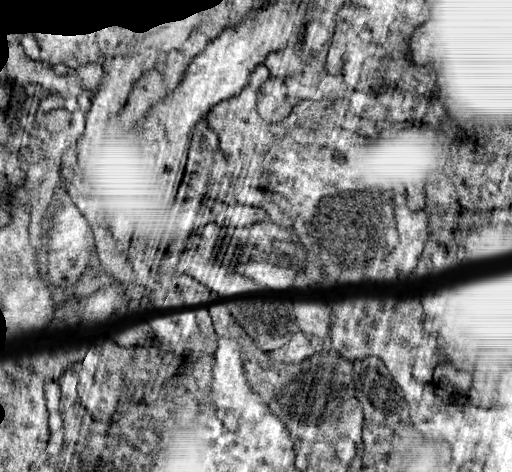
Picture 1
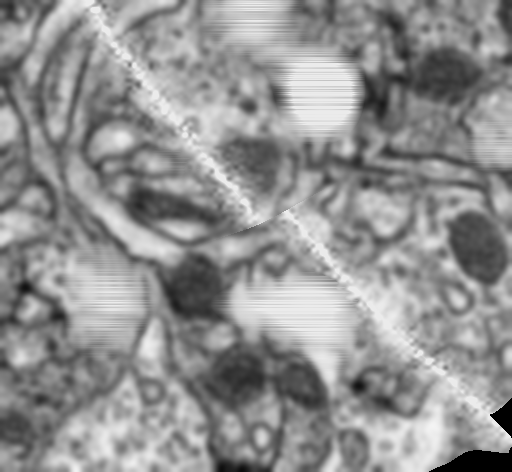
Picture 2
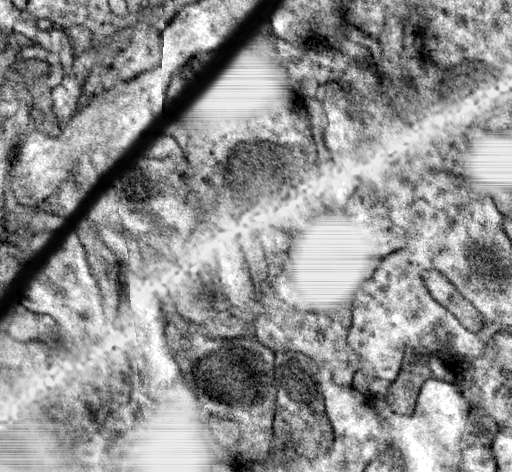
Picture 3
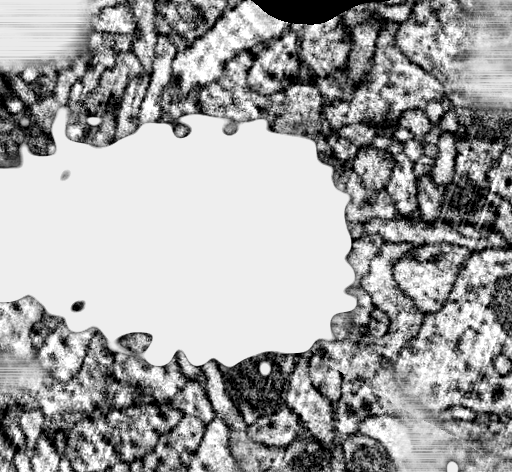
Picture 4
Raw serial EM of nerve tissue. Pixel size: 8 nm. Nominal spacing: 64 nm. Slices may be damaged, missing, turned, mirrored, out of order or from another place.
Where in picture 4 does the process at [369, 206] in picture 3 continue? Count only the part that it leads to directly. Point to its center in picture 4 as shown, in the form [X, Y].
[426, 276]

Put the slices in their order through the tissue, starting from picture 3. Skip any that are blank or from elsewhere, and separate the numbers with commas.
3, 1, 2, 4

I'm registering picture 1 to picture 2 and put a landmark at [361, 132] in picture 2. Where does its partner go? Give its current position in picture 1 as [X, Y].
[455, 169]

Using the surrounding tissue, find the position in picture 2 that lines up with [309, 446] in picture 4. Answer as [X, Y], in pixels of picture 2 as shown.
[240, 360]

